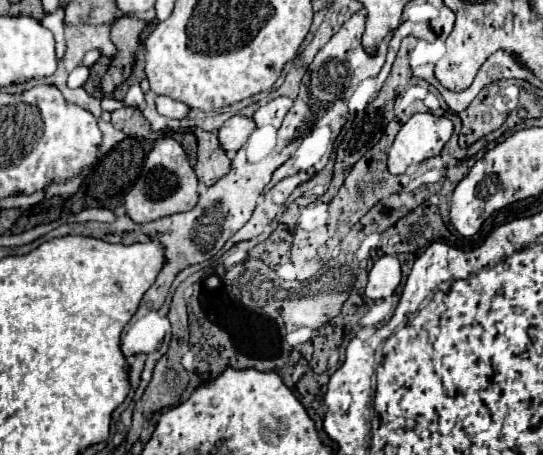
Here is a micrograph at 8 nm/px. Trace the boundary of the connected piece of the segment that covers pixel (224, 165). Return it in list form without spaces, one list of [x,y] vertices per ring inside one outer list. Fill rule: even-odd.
[[[194,128],[192,134],[198,140],[198,162],[196,162],[196,174],[204,176],[204,184],[212,186],[230,170],[230,158],[220,148],[216,132],[204,132],[200,128]]]

